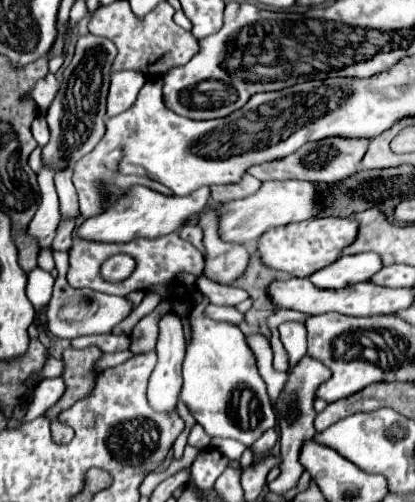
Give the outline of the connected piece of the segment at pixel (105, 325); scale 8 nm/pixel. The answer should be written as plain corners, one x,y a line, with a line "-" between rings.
53,251
53,258
58,275
55,287
53,287
53,297
51,297
49,307
45,311
47,329
53,335
57,335
61,339
75,339
75,337
81,337
81,335
109,333
117,323
121,323
133,311
133,303
127,297
107,295
107,293
93,291
93,289
73,289
66,279
69,268
69,254

